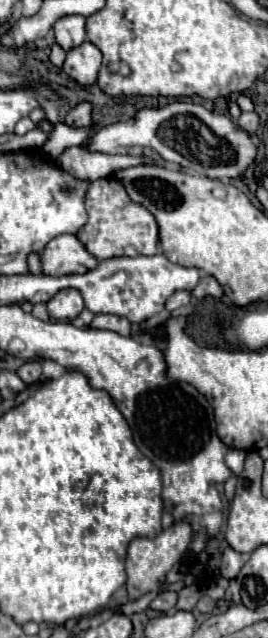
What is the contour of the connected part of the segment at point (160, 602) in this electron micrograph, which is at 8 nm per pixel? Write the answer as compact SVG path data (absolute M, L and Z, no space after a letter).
M163 591L163 593L159 593L159 595L151 601L149 607L155 609L157 613L165 613L165 611L173 609L175 603L177 603L177 593L173 593L173 591Z

